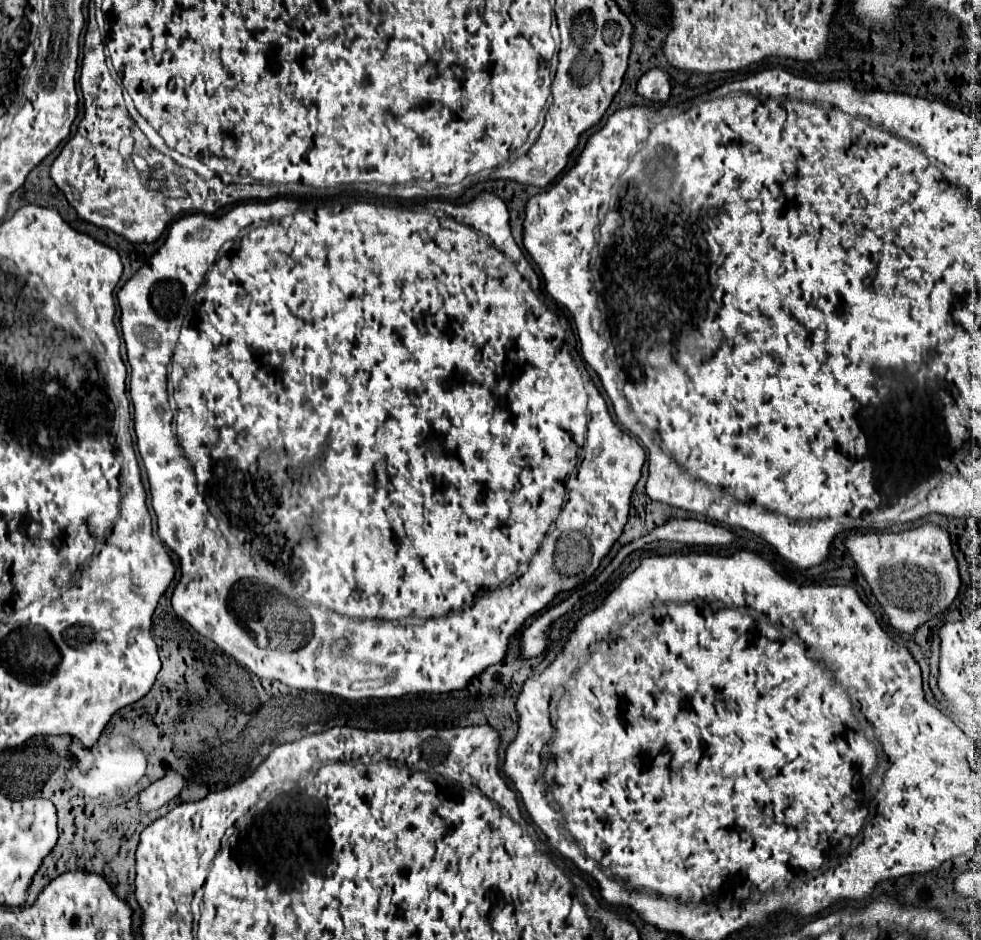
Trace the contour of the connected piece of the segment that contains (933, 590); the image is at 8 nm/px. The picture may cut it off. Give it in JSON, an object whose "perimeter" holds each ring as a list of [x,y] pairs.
{"perimeter":[[[922,525],[902,533],[860,533],[846,539],[846,549],[872,587],[874,597],[890,617],[890,625],[902,633],[916,633],[918,627],[944,613],[960,591],[958,563],[952,555],[950,537],[936,525]]]}

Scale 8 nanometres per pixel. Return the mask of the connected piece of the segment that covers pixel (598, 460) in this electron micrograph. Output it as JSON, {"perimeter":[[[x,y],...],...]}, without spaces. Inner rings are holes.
{"perimeter":[[[484,191],[484,193],[480,193],[480,195],[478,195],[478,197],[474,197],[474,199],[472,199],[472,201],[468,201],[468,203],[464,203],[464,205],[452,205],[452,203],[446,203],[446,201],[428,201],[428,203],[426,203],[426,211],[414,211],[414,209],[402,209],[402,207],[388,207],[388,205],[376,205],[376,203],[364,203],[364,201],[354,201],[354,203],[342,203],[342,201],[308,201],[308,203],[300,203],[300,201],[294,201],[294,199],[286,199],[286,197],[280,197],[280,199],[276,199],[276,201],[258,201],[258,203],[240,203],[240,205],[236,205],[236,207],[232,207],[232,209],[230,209],[230,211],[228,211],[228,213],[224,213],[224,215],[222,215],[222,217],[208,217],[208,215],[204,215],[204,213],[190,213],[190,215],[184,215],[184,217],[180,217],[180,219],[178,219],[178,221],[174,221],[174,223],[172,223],[172,227],[170,227],[170,231],[168,231],[168,237],[166,237],[166,241],[164,241],[164,245],[162,245],[162,247],[160,247],[160,249],[158,249],[158,251],[156,251],[156,253],[154,253],[154,255],[152,255],[152,257],[150,257],[150,261],[148,261],[148,263],[146,263],[146,265],[142,265],[142,267],[140,267],[140,269],[138,269],[138,271],[136,271],[136,273],[134,273],[134,275],[132,275],[132,277],[130,277],[130,279],[128,279],[128,281],[126,281],[126,285],[124,285],[124,287],[122,287],[122,289],[120,289],[120,291],[118,291],[118,306],[119,306],[119,308],[120,308],[120,311],[122,311],[122,315],[120,315],[120,325],[122,325],[122,337],[124,337],[124,341],[125,341],[125,344],[126,344],[126,348],[127,348],[127,357],[128,357],[128,363],[130,363],[130,367],[132,367],[132,373],[130,373],[130,397],[132,397],[132,405],[134,405],[134,431],[136,431],[136,445],[138,445],[138,451],[140,451],[140,457],[141,457],[141,459],[142,459],[142,461],[143,461],[143,464],[144,464],[144,467],[145,467],[145,468],[146,468],[146,473],[148,473],[148,481],[149,481],[149,483],[150,483],[150,493],[151,493],[151,495],[152,495],[152,507],[156,507],[156,515],[158,515],[158,537],[160,537],[160,539],[162,539],[162,541],[164,541],[164,543],[166,543],[166,545],[168,545],[168,547],[170,547],[170,545],[174,545],[174,547],[176,547],[176,553],[178,553],[178,557],[180,557],[180,571],[182,571],[182,577],[180,577],[180,581],[178,581],[178,585],[176,585],[176,589],[174,589],[174,595],[172,595],[172,607],[174,607],[174,613],[176,613],[176,615],[178,615],[178,617],[182,617],[182,619],[184,619],[184,621],[188,621],[188,623],[190,623],[190,625],[192,625],[192,627],[194,627],[194,629],[196,629],[196,631],[198,631],[198,633],[200,633],[200,635],[204,635],[204,637],[208,637],[208,639],[212,639],[212,641],[214,641],[214,643],[216,643],[216,645],[218,645],[218,647],[220,647],[220,649],[222,649],[222,651],[224,651],[224,653],[228,653],[228,655],[230,655],[230,657],[234,657],[234,659],[236,659],[236,661],[238,661],[238,663],[242,663],[242,665],[244,665],[244,667],[248,667],[248,669],[250,669],[250,671],[252,671],[252,673],[254,673],[254,675],[258,675],[258,677],[270,677],[270,679],[278,679],[278,681],[282,681],[282,683],[284,683],[284,685],[288,685],[288,687],[294,687],[294,689],[314,689],[314,691],[320,691],[320,693],[330,693],[330,695],[338,695],[338,697],[344,697],[344,699],[352,699],[352,701],[360,701],[360,699],[386,699],[386,697],[402,697],[402,695],[406,695],[406,693],[422,693],[422,691],[428,691],[428,693],[448,693],[448,691],[454,691],[454,689],[462,689],[462,687],[464,687],[464,685],[466,685],[466,683],[468,683],[468,681],[470,681],[470,679],[472,679],[472,677],[478,677],[478,675],[480,675],[480,673],[482,673],[482,671],[484,671],[484,669],[488,669],[488,667],[490,667],[490,665],[496,665],[496,663],[500,663],[500,661],[504,661],[504,657],[506,657],[506,653],[508,653],[508,647],[510,647],[510,641],[512,641],[512,637],[514,637],[514,635],[516,635],[516,633],[518,633],[518,631],[520,631],[520,629],[522,629],[522,627],[524,627],[524,623],[526,623],[526,619],[528,619],[528,617],[532,617],[532,615],[534,615],[534,613],[540,613],[540,611],[544,611],[544,609],[546,609],[546,607],[548,607],[548,605],[550,605],[550,603],[552,603],[552,601],[554,601],[554,599],[556,599],[556,597],[558,597],[558,595],[560,595],[560,593],[568,593],[568,591],[574,591],[574,589],[578,589],[578,585],[580,585],[580,583],[588,583],[588,581],[590,581],[590,577],[592,577],[592,575],[594,575],[594,571],[596,571],[596,569],[598,569],[598,567],[600,567],[600,561],[602,561],[602,559],[604,559],[604,557],[606,557],[606,555],[608,555],[608,551],[610,551],[610,549],[612,549],[612,545],[614,545],[614,543],[616,543],[616,539],[618,539],[618,537],[620,537],[620,535],[622,535],[622,529],[624,529],[624,525],[626,525],[626,521],[628,521],[628,511],[630,511],[630,497],[632,497],[632,491],[634,491],[634,487],[636,487],[636,483],[638,483],[638,479],[640,479],[640,471],[642,471],[642,465],[644,465],[644,459],[646,459],[646,455],[644,455],[644,449],[642,449],[642,447],[640,447],[640,443],[638,443],[638,441],[636,441],[636,439],[632,439],[632,437],[630,437],[630,435],[626,435],[626,433],[622,433],[622,429],[618,429],[618,425],[616,425],[616,423],[614,423],[614,421],[612,421],[612,417],[610,417],[610,413],[608,413],[608,407],[606,407],[606,401],[604,401],[604,399],[602,399],[602,397],[600,397],[600,393],[598,393],[598,389],[596,389],[596,385],[594,385],[594,383],[592,383],[592,379],[590,379],[590,375],[588,375],[588,373],[586,373],[586,371],[587,371],[587,369],[586,369],[586,365],[585,365],[585,363],[584,363],[584,362],[583,362],[583,361],[582,361],[582,359],[581,359],[581,357],[574,357],[574,358],[575,358],[575,359],[576,359],[576,360],[577,360],[577,361],[578,361],[578,362],[577,362],[577,361],[575,361],[575,360],[574,360],[574,359],[572,359],[572,355],[570,355],[570,352],[571,352],[571,351],[570,351],[570,349],[568,349],[568,345],[566,345],[566,339],[564,339],[564,329],[562,329],[562,325],[563,325],[563,326],[564,326],[564,328],[565,328],[565,330],[566,330],[566,331],[570,331],[570,329],[571,329],[571,326],[570,326],[570,323],[569,323],[569,322],[568,322],[568,320],[567,320],[567,319],[566,319],[566,317],[565,317],[565,316],[561,316],[561,320],[559,320],[559,321],[558,321],[558,317],[556,317],[556,313],[554,313],[554,311],[552,311],[552,309],[550,309],[550,307],[548,307],[548,305],[546,305],[546,303],[544,303],[544,301],[542,301],[542,299],[540,299],[540,297],[538,297],[538,295],[536,295],[536,293],[534,293],[534,291],[536,291],[536,289],[534,289],[534,285],[540,285],[540,279],[538,279],[538,275],[536,275],[536,273],[534,273],[534,269],[532,269],[532,265],[530,265],[530,263],[528,263],[528,259],[526,259],[526,257],[524,257],[524,253],[522,253],[522,249],[520,249],[520,247],[518,247],[518,245],[516,245],[516,241],[514,241],[514,237],[512,237],[512,233],[510,233],[510,215],[508,215],[508,209],[506,209],[506,205],[504,205],[504,201],[502,201],[502,199],[500,199],[500,197],[496,197],[496,195],[494,195],[494,193],[488,193],[488,191]],[[170,359],[172,359],[172,371],[171,371],[171,374],[170,374],[170,380],[171,380],[171,382],[172,382],[172,384],[173,384],[173,388],[174,388],[174,399],[176,399],[176,407],[178,407],[178,417],[176,417],[176,425],[178,425],[178,429],[176,429],[176,435],[178,435],[178,439],[180,439],[180,443],[182,443],[182,447],[184,447],[184,455],[186,455],[186,457],[188,457],[188,459],[186,459],[186,457],[184,457],[184,455],[182,455],[182,449],[180,449],[180,447],[178,447],[178,439],[176,439],[176,437],[174,437],[174,433],[172,433],[172,411],[170,411],[170,407],[168,407],[168,379],[166,379],[166,377],[168,377],[168,363],[170,363]],[[258,587],[264,587],[264,589],[266,589],[266,591],[268,591],[268,595],[266,595],[266,599],[264,599],[264,601],[266,601],[266,603],[268,603],[268,607],[272,607],[272,609],[276,609],[276,603],[280,603],[280,599],[284,599],[284,603],[288,603],[288,605],[294,605],[294,607],[284,607],[284,613],[252,613],[252,593],[254,593],[254,595],[256,595],[256,589],[258,589]]]}

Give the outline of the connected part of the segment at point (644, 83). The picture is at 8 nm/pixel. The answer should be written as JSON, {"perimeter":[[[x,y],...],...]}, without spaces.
{"perimeter":[[[652,67],[638,81],[638,93],[644,95],[646,99],[666,101],[668,95],[670,95],[670,91],[672,91],[670,75],[662,67]]]}

